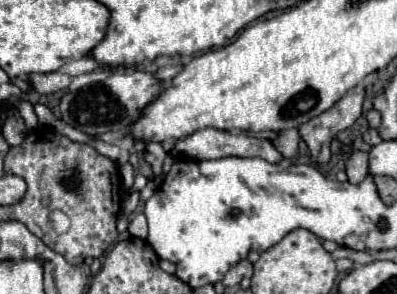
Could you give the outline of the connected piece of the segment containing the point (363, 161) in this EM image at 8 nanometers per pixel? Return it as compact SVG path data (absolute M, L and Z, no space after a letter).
M354 150L348 160L346 160L346 174L348 174L348 180L352 184L358 184L366 178L368 174L368 152L364 150Z

